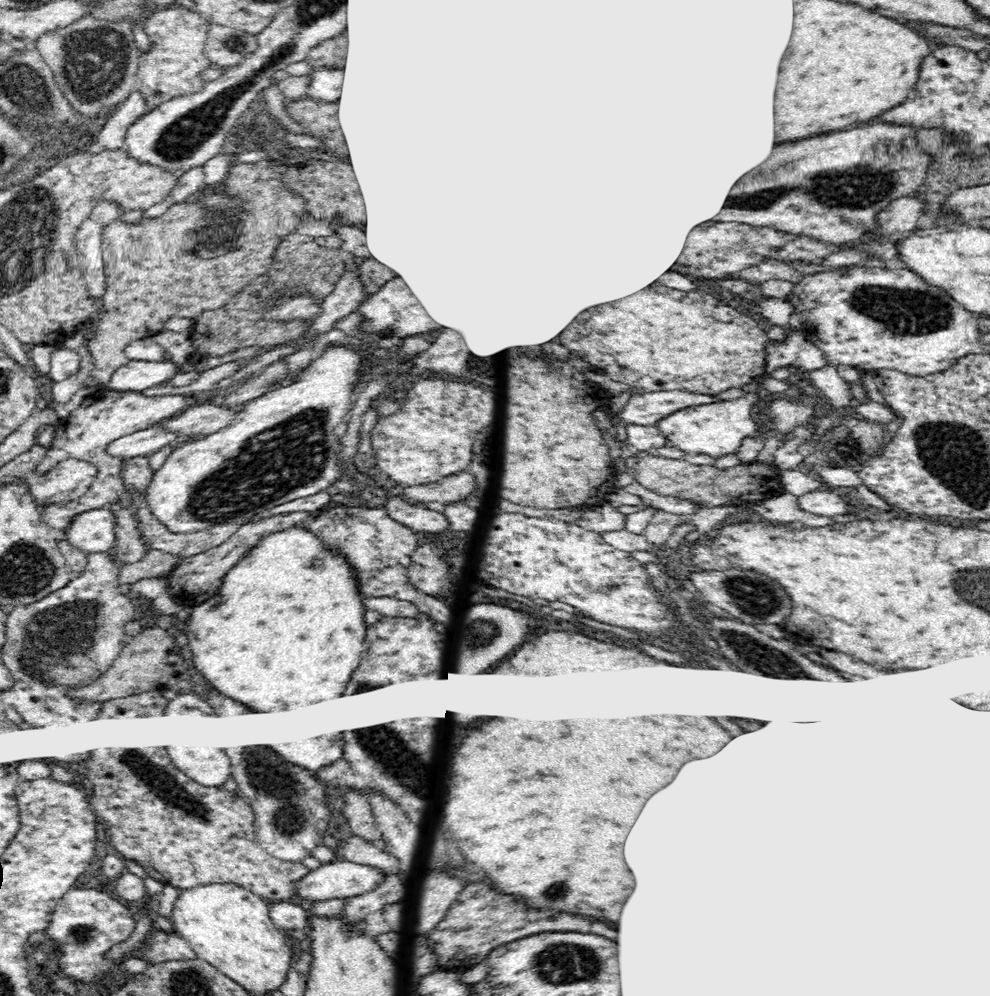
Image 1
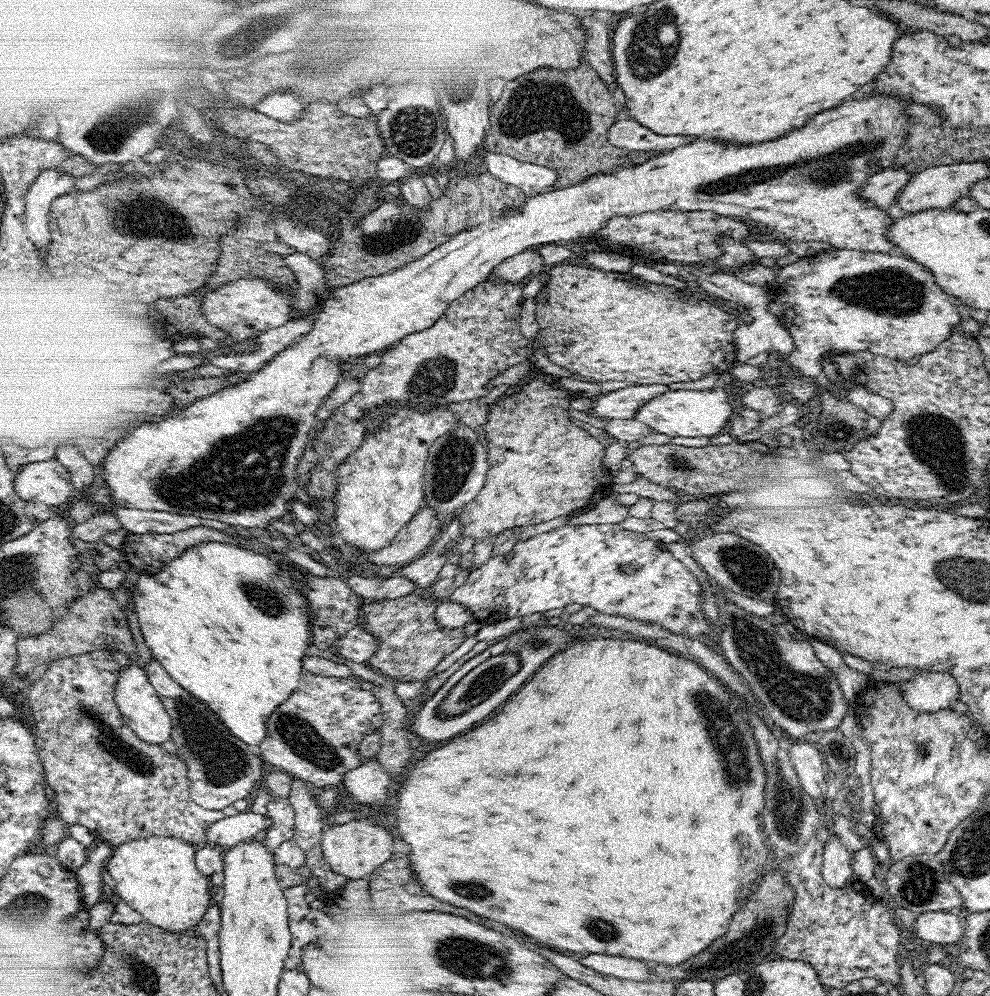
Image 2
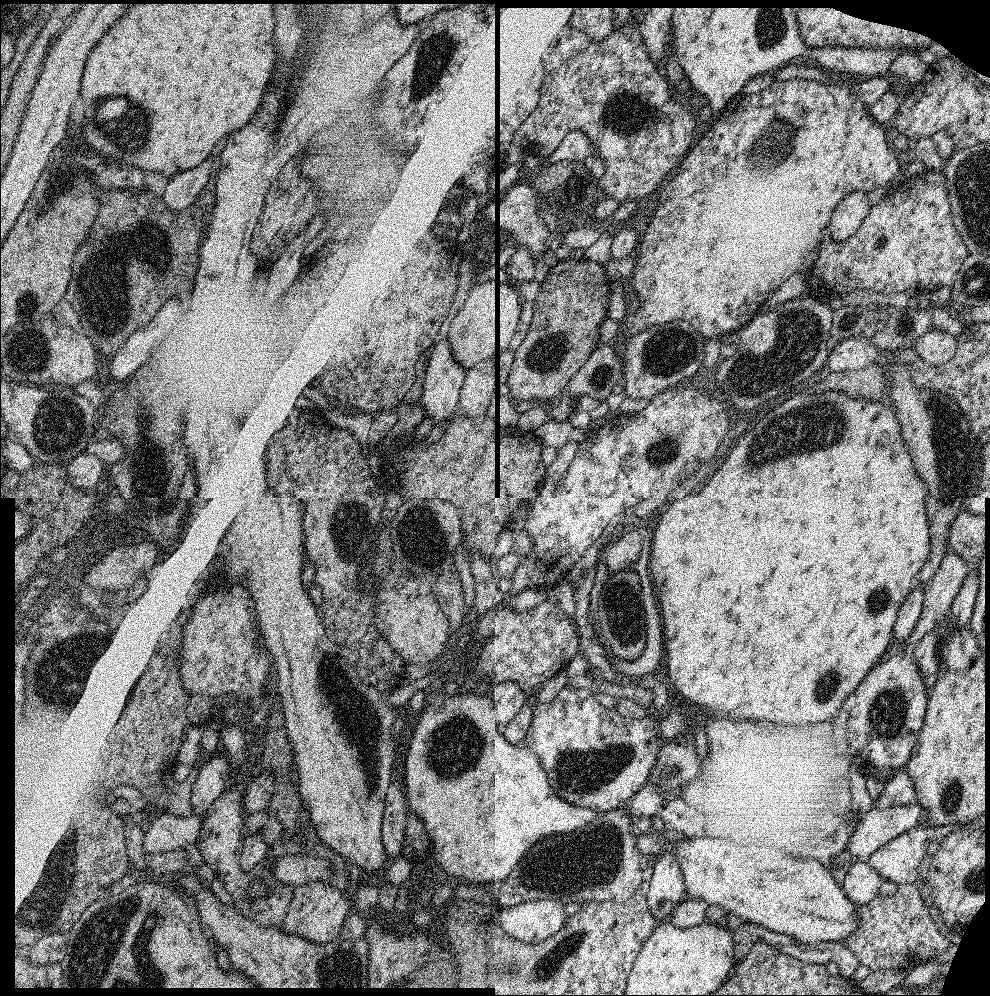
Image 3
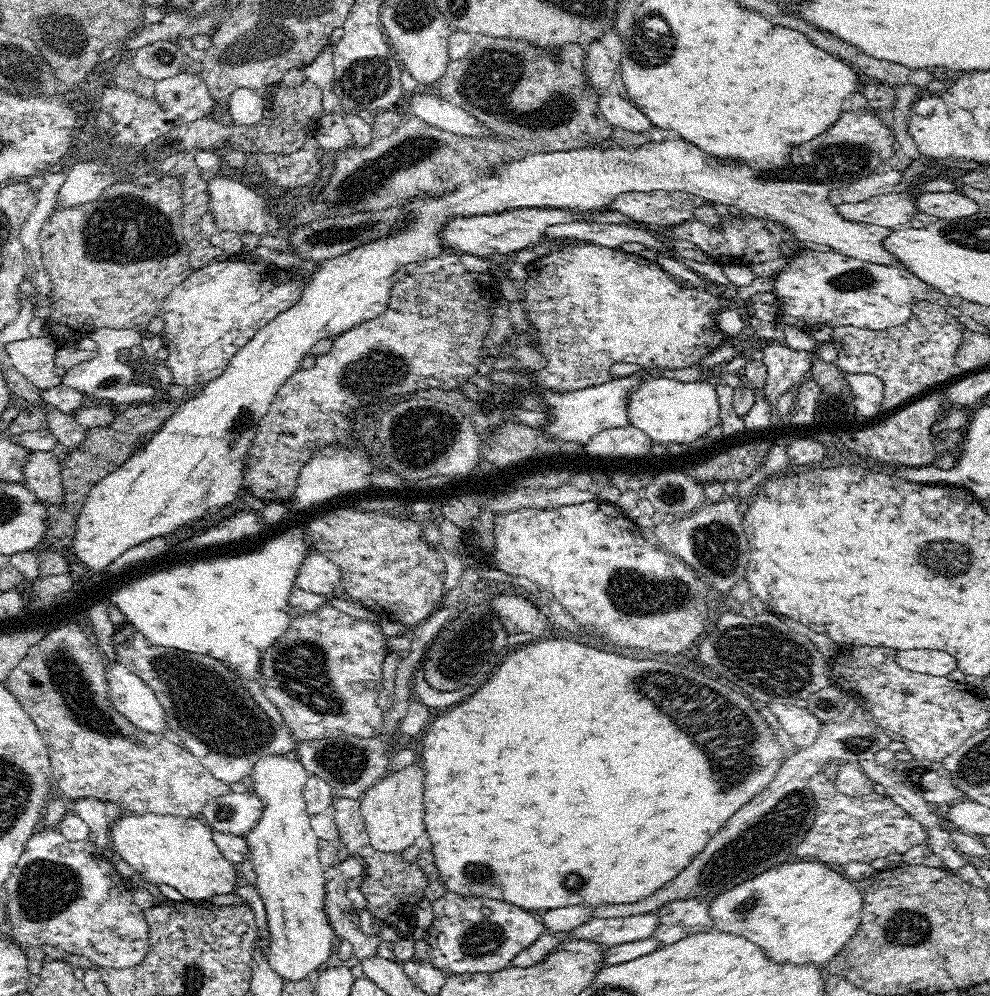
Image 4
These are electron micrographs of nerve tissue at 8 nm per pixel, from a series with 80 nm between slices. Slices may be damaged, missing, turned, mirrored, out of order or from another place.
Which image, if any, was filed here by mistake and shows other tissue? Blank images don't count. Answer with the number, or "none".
none

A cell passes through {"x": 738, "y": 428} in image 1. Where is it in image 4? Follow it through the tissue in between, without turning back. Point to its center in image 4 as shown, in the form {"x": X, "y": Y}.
{"x": 668, "y": 411}

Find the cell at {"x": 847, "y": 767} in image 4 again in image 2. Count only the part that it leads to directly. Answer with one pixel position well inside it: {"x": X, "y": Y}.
{"x": 837, "y": 866}

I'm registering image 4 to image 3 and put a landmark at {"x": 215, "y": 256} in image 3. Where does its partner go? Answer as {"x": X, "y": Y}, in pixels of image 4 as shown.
{"x": 587, "y": 165}

